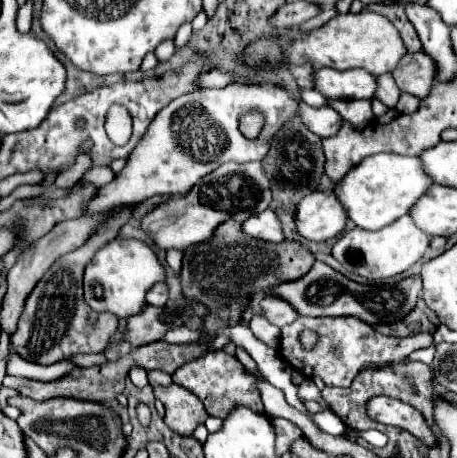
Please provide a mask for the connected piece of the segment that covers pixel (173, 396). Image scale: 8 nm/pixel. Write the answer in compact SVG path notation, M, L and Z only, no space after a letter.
M174 383L168 387L153 386L153 390L155 390L155 396L165 406L165 412L167 412L165 424L173 432L181 436L191 436L193 430L207 420L207 412L201 400L189 390Z

